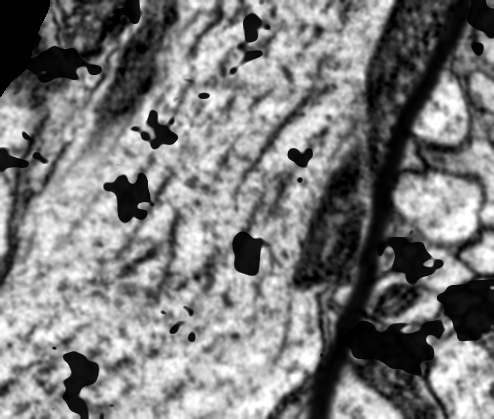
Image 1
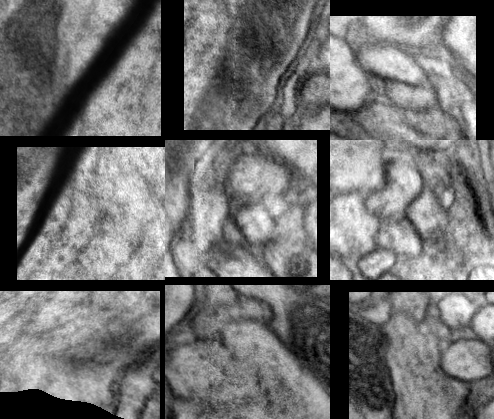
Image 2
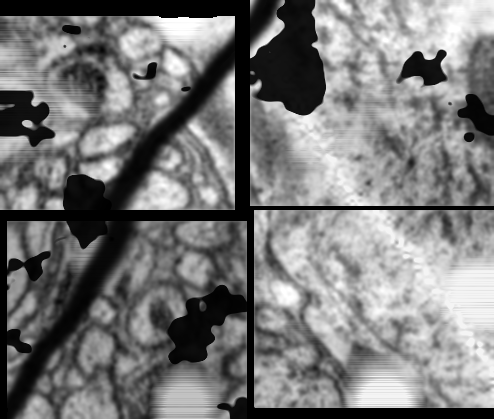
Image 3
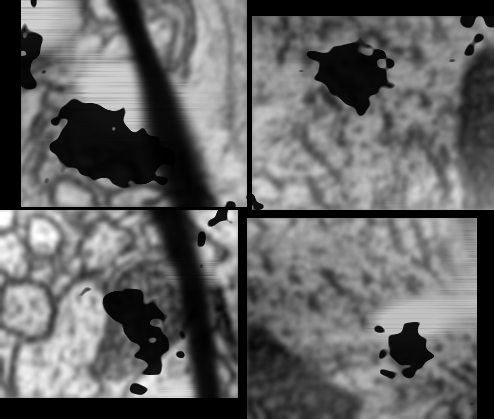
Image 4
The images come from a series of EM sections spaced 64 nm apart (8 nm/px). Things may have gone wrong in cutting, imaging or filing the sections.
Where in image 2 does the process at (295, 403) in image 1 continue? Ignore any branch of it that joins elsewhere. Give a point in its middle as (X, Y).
(138, 385)

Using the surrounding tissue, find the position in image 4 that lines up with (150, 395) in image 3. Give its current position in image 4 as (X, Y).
(138, 284)

